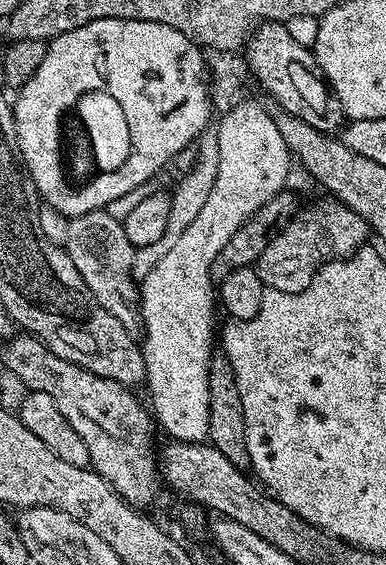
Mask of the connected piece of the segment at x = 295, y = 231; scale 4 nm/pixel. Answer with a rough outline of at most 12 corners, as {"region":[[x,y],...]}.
{"region":[[341,201],[298,210],[261,251],[267,289],[305,291],[330,261],[368,244]]}

